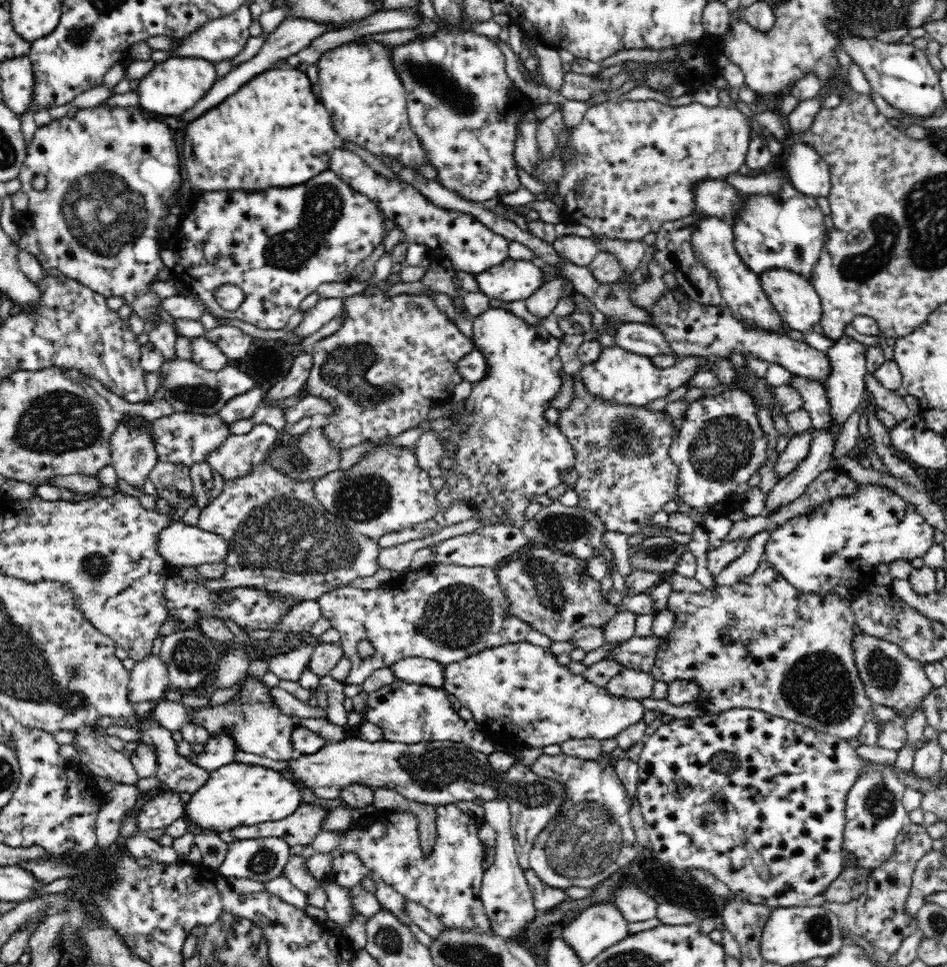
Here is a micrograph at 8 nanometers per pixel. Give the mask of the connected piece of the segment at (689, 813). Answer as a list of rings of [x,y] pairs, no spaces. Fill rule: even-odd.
[[[730,709],[711,715],[704,714],[702,717],[678,719],[661,725],[644,745],[637,762],[639,764],[637,799],[648,829],[653,855],[660,863],[678,870],[688,872],[689,869],[696,869],[710,872],[720,882],[728,885],[734,898],[739,900],[763,904],[773,909],[804,905],[811,898],[823,894],[845,868],[843,842],[847,821],[846,797],[865,768],[874,764],[858,755],[856,749],[843,738],[819,733],[797,722],[766,714],[762,710]]]

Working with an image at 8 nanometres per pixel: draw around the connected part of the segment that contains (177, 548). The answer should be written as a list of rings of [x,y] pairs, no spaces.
[[[178,520],[161,531],[158,553],[166,560],[166,563],[172,564],[175,568],[189,566],[197,569],[202,564],[225,564],[228,556],[228,545],[222,536],[201,530],[197,526],[188,526],[188,524]]]

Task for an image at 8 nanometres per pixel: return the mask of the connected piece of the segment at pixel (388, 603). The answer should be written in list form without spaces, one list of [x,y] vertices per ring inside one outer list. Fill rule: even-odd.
[[[430,563],[418,571],[401,574],[392,582],[386,582],[376,590],[362,590],[346,587],[330,592],[317,601],[322,609],[322,617],[328,618],[332,626],[341,634],[340,643],[344,656],[352,661],[352,669],[342,684],[363,685],[376,670],[391,668],[396,662],[408,657],[427,658],[450,665],[461,662],[480,651],[504,646],[514,642],[532,642],[549,649],[553,640],[538,632],[529,622],[512,613],[510,601],[502,591],[498,581],[498,570],[494,568],[446,565]],[[360,640],[369,640],[374,652],[369,657],[361,657],[356,645]]]

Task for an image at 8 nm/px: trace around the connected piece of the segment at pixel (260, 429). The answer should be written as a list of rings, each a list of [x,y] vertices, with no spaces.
[[[256,423],[246,434],[230,434],[216,450],[208,452],[204,460],[225,480],[232,480],[248,474],[254,464],[265,460],[270,448],[280,439],[280,432],[272,425]]]

